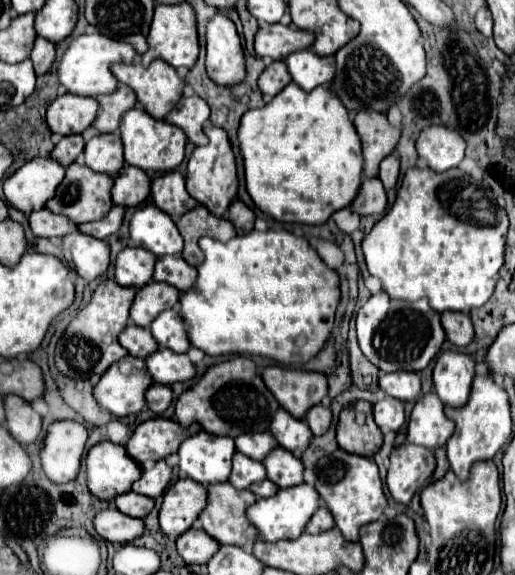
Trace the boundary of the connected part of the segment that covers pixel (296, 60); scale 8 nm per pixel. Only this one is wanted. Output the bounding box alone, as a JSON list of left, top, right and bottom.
[286,50,334,92]

